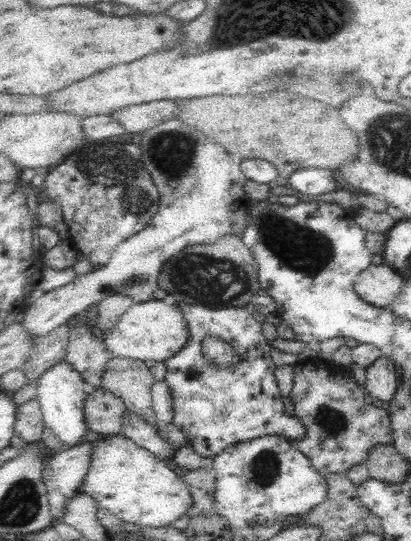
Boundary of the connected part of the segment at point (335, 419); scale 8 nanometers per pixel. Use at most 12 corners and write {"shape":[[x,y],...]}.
{"shape":[[334,363],[296,364],[290,441],[324,478],[394,442],[391,414]]}

